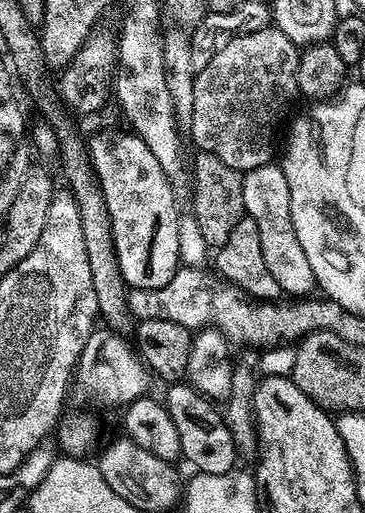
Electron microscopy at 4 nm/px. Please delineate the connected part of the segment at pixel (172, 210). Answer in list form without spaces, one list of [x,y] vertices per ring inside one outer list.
[[[118,130],[92,135],[88,155],[107,204],[114,250],[126,286],[151,290],[168,284],[180,265],[177,250],[180,202],[159,161],[137,134],[121,134]]]

